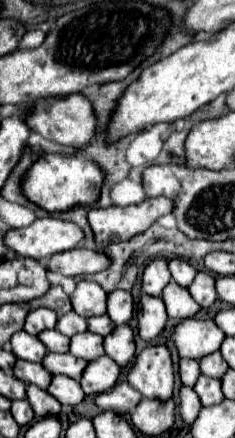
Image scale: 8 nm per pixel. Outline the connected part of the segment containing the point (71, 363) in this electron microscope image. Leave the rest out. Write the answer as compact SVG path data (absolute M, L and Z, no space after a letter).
M47 352L47 356L43 358L43 366L51 372L51 374L63 374L63 376L69 376L69 378L75 378L79 380L85 366L87 366L87 360L81 360L81 358L75 358L73 354L57 354L57 352Z

